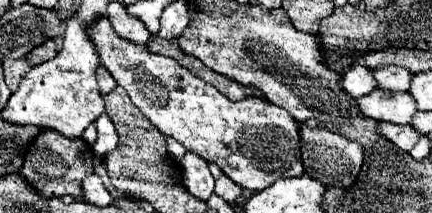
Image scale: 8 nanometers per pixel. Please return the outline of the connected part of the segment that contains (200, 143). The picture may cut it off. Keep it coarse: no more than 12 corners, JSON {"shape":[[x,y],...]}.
{"shape":[[88,25],[162,133],[242,189],[304,173],[296,119]]}

